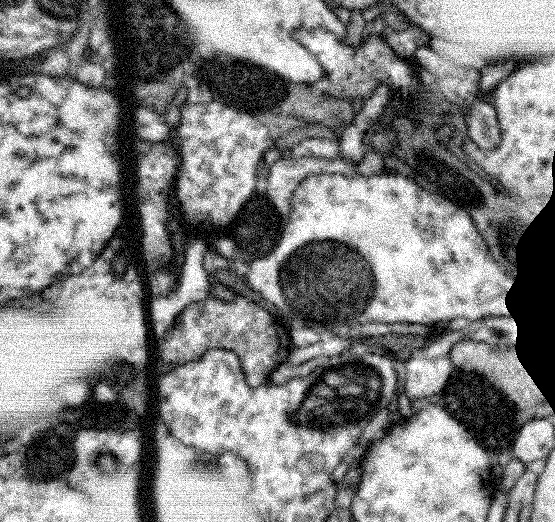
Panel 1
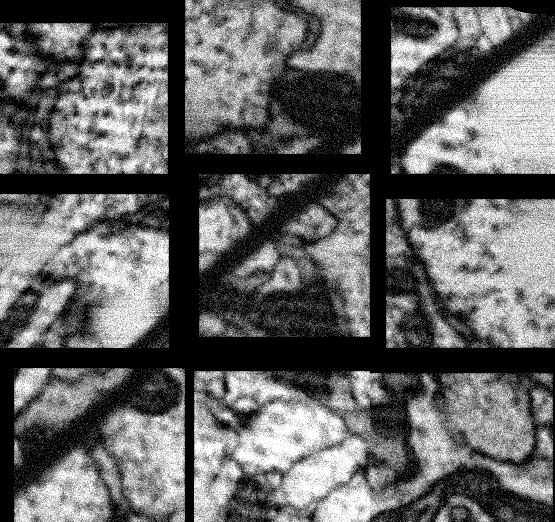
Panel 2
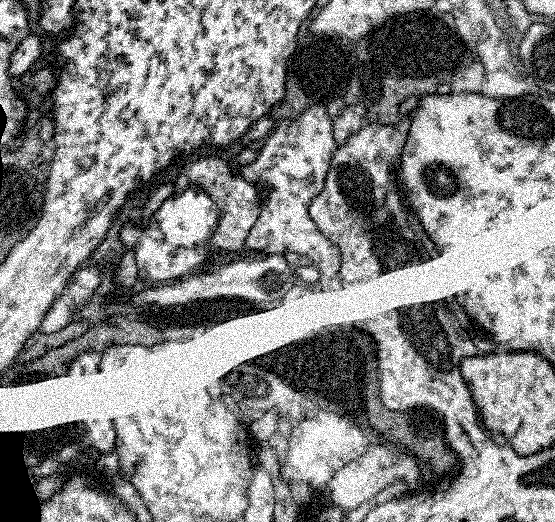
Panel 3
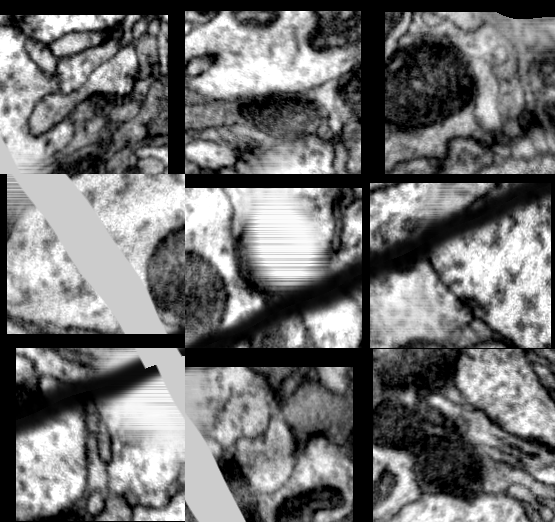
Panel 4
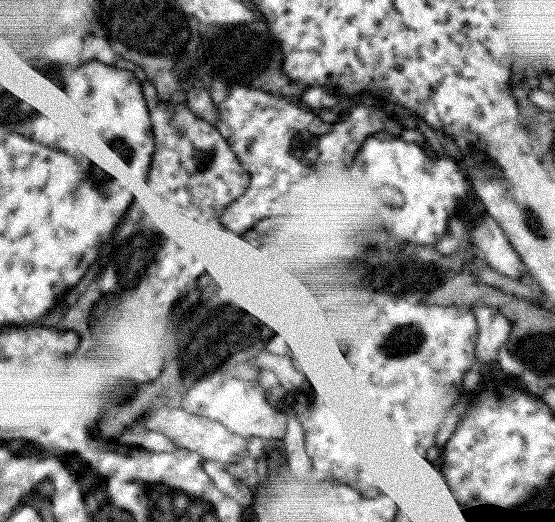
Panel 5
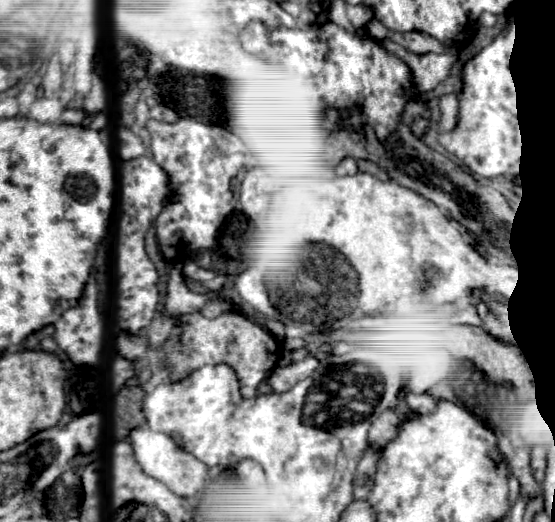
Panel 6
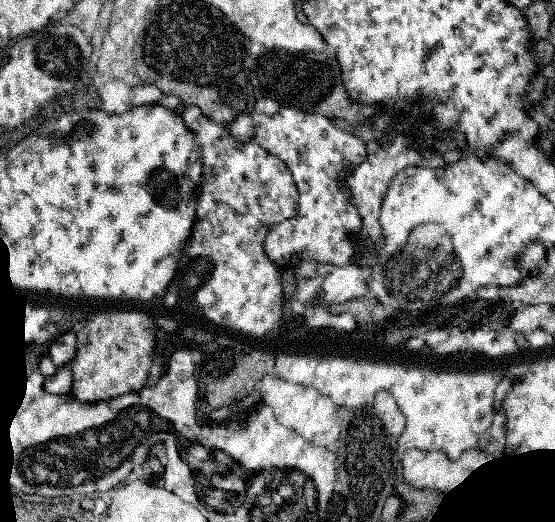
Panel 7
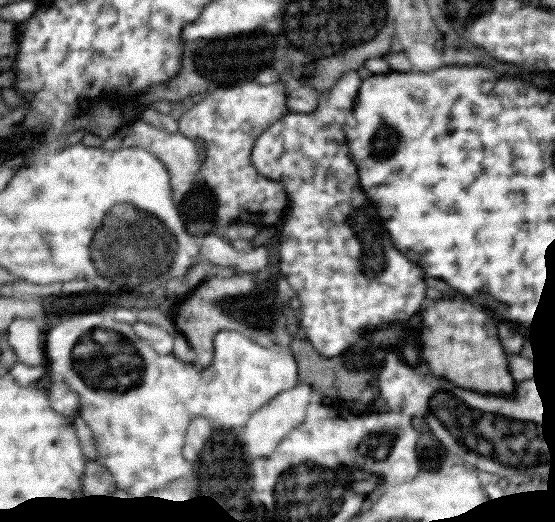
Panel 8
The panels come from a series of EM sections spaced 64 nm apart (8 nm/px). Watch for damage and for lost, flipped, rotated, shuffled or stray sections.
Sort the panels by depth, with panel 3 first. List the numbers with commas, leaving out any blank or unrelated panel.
3, 5, 2, 7, 8, 6, 1, 4

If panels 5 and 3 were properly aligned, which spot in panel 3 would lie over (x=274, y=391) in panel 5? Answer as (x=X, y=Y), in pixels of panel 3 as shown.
(x=280, y=438)

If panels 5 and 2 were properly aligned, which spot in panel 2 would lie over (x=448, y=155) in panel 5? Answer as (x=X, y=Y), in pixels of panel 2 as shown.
(x=114, y=247)

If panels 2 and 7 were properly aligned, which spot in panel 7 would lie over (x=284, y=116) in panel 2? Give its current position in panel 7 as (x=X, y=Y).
(x=324, y=95)

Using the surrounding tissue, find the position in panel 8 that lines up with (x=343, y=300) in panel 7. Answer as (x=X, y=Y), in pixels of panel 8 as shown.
(x=214, y=262)

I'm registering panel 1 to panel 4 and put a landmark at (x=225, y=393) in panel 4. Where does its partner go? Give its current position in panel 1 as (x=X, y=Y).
(x=224, y=402)

